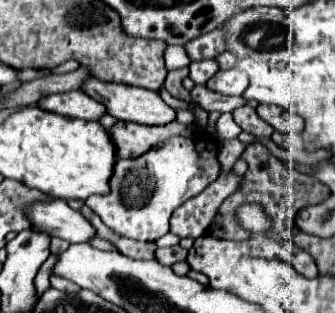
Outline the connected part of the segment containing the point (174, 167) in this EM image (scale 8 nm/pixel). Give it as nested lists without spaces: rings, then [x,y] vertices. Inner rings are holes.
[[[171,136],[163,144],[157,144],[143,156],[131,160],[117,160],[113,176],[109,178],[109,194],[93,194],[85,204],[117,234],[141,242],[155,242],[169,232],[171,214],[189,198],[197,196],[207,184],[217,180],[221,164],[217,160],[219,142],[205,136]],[[145,196],[145,206],[133,206],[131,198]]]

